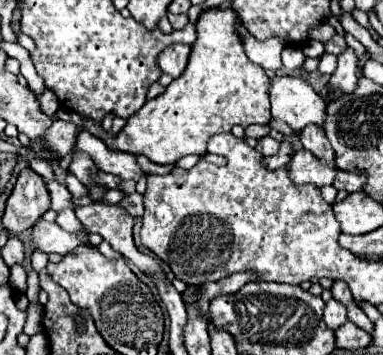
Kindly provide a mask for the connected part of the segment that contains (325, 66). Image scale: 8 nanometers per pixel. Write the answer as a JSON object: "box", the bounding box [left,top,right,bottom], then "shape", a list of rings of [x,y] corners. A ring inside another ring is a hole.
{"box":[318,53,337,75],"shape":[[[324,53],[324,55],[322,55],[322,59],[320,59],[320,65],[318,65],[320,73],[326,73],[326,75],[330,75],[330,73],[332,73],[336,67],[337,57],[330,53]]]}

